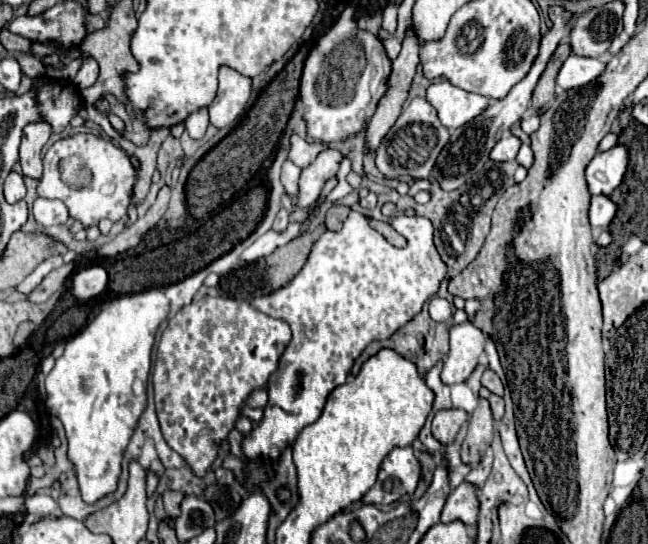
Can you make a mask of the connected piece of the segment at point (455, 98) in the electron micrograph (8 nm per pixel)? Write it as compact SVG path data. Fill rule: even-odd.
M446 79L428 87L426 101L438 111L442 125L448 129L462 127L464 123L478 117L488 105L486 97L478 93L468 93Z

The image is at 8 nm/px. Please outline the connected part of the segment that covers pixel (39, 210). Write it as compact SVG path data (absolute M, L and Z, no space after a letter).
M36 199L32 207L34 219L42 227L52 227L52 225L62 225L68 221L68 209L62 201L58 199Z

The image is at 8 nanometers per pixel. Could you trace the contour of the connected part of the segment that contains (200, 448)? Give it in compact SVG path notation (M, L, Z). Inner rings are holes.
M206 295L200 301L192 301L182 307L168 321L156 351L152 373L156 413L166 443L184 457L196 477L206 477L206 471L218 459L220 443L234 429L242 413L242 405L246 405L246 397L250 397L254 389L266 389L266 381L270 379L270 373L278 369L278 357L282 357L282 349L286 349L288 343L290 325L274 317L266 317L266 313L254 309L244 299Z

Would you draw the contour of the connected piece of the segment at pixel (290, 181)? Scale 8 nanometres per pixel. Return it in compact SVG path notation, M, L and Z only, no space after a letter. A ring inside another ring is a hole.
M286 161L282 167L282 183L286 193L292 197L298 195L298 177L300 177L300 167L296 167L292 161Z

